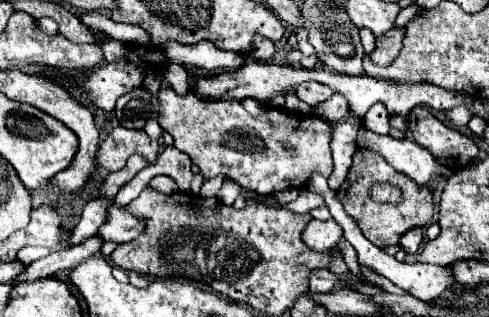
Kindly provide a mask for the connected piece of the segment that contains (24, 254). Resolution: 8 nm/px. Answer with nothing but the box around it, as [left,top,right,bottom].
[18,246,50,264]

